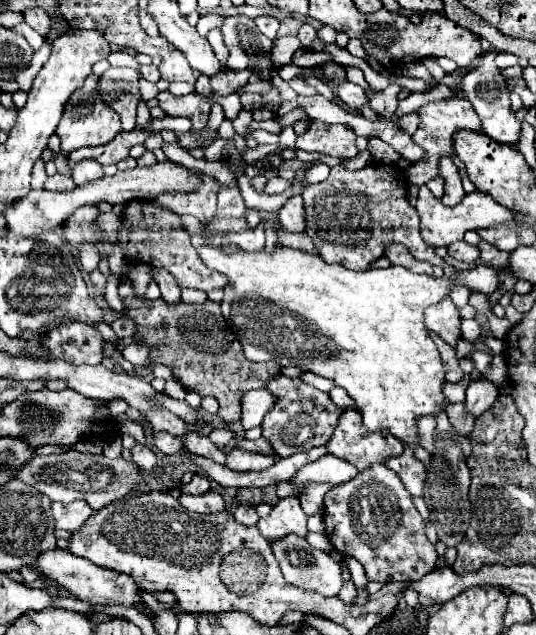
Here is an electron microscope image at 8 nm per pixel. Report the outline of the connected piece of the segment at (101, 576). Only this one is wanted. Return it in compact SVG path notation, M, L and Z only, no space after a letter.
M50 550L44 552L38 558L36 568L42 572L42 576L54 584L58 584L58 588L62 588L64 592L80 598L80 600L88 600L92 604L118 604L118 606L132 606L138 612L146 614L148 606L144 604L142 596L140 596L140 588L134 584L134 578L128 574L120 574L108 568L98 568L96 564L90 564L88 560L82 560L78 556L74 556L68 550Z

